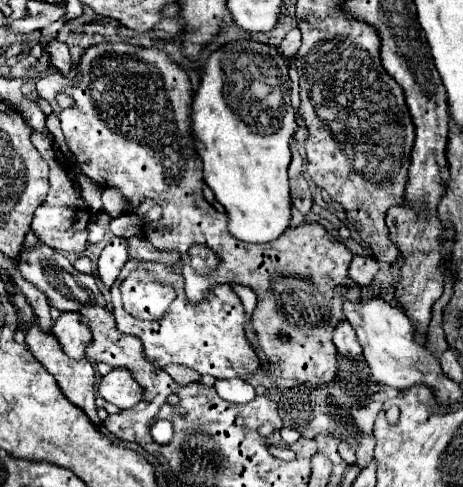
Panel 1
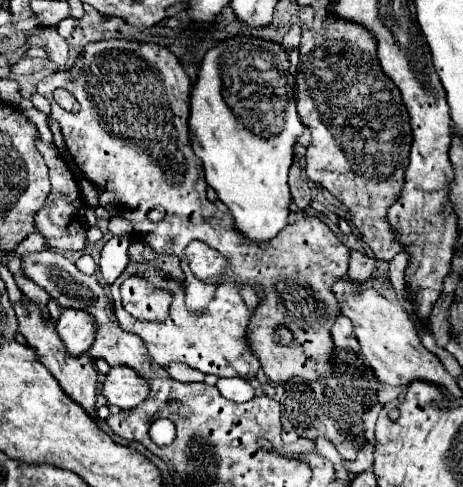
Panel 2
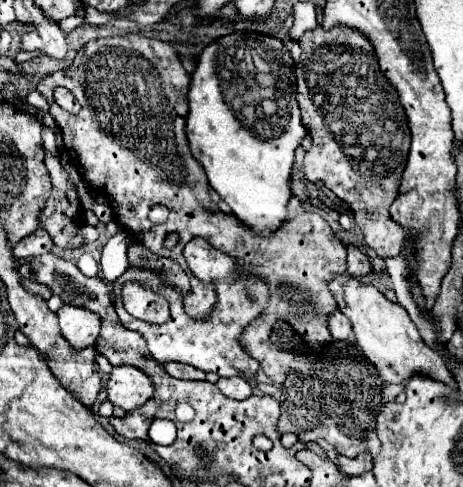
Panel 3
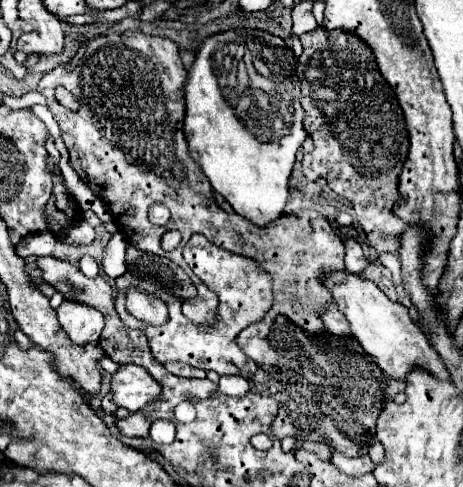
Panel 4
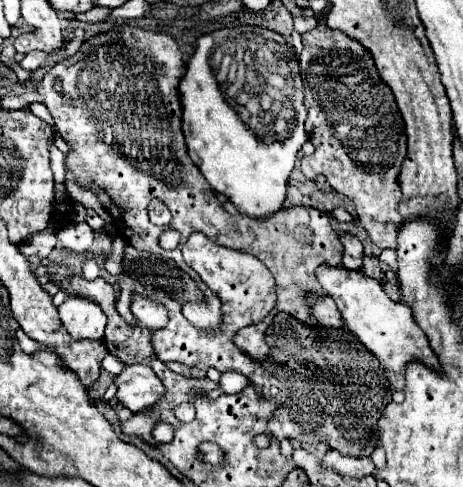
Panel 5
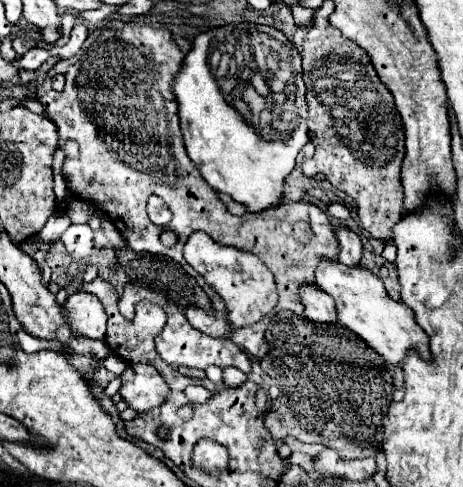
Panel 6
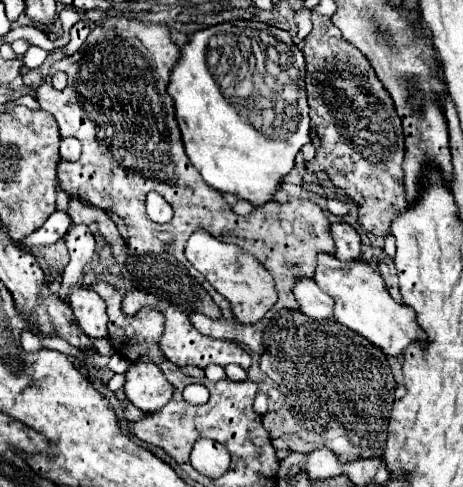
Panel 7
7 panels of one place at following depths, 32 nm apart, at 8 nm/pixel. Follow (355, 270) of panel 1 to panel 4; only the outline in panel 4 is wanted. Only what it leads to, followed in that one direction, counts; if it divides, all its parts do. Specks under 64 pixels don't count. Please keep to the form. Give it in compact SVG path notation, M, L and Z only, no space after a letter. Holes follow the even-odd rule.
M342 238L342 242L346 246L346 258L344 258L346 270L352 274L362 274L366 268L366 258L362 254L360 242L356 238Z

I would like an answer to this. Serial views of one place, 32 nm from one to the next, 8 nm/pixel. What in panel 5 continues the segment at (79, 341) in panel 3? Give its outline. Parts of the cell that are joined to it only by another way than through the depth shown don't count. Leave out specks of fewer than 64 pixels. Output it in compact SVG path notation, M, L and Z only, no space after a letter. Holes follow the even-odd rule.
M68 296L64 304L58 306L58 312L62 324L72 334L74 340L82 338L102 340L106 328L106 316L94 300L86 296Z

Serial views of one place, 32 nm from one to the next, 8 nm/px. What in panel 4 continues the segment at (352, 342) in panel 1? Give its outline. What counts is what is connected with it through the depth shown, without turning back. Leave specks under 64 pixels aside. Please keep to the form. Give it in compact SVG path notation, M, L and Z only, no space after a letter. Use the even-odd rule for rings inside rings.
M332 302L328 308L324 308L324 310L320 312L320 318L324 320L324 326L326 326L328 332L338 334L338 336L342 336L342 334L350 334L348 322L344 320L344 314L338 312L338 308L336 308L334 302Z

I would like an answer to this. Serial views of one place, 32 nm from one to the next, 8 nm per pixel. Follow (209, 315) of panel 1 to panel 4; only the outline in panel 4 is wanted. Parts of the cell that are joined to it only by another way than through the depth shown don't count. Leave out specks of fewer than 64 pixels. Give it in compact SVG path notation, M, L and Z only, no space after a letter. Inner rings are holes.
M194 234L186 242L184 260L194 270L194 274L198 278L202 278L202 282L218 294L220 306L218 306L218 322L214 326L194 326L182 314L182 310L180 310L182 302L178 302L174 296L164 298L164 302L170 310L170 320L164 326L148 328L146 324L140 324L140 320L136 320L126 310L126 292L124 290L132 282L132 274L128 274L128 272L116 280L116 286L118 286L116 312L118 312L118 316L124 320L124 324L128 324L128 328L144 328L144 332L148 334L152 354L162 364L176 360L176 362L184 362L184 364L194 366L194 368L216 370L220 376L222 374L240 374L250 379L258 365L246 358L246 354L236 346L234 338L245 327L254 322L260 322L264 318L264 314L272 308L272 300L274 300L272 276L256 260L242 256L242 254L226 252L224 248L210 244L210 240L204 238L202 234Z

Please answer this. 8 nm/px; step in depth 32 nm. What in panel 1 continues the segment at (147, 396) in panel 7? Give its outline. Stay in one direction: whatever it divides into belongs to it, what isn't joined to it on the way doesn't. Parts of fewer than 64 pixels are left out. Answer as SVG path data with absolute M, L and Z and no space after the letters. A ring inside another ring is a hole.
M114 368L110 374L102 378L98 394L106 402L126 410L136 406L144 398L144 388L136 382L132 372L128 372L126 368Z

